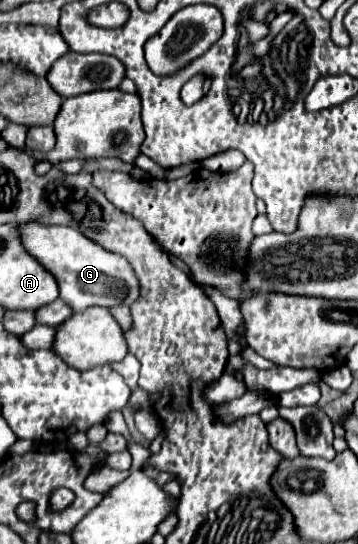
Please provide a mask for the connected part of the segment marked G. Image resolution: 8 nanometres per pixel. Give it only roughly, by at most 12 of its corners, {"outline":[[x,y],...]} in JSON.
{"outline":[[22,224],[26,252],[74,312],[130,306],[124,256],[68,226]]}

